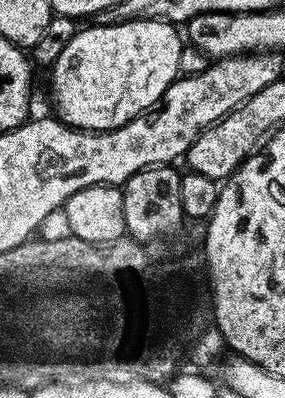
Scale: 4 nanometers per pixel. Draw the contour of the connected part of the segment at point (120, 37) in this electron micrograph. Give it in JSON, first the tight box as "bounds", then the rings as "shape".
{"bounds":[50,20,182,132],"shape":[[[127,20],[121,24],[92,24],[87,27],[76,31],[66,50],[62,50],[58,62],[54,62],[50,69],[55,115],[69,128],[83,128],[85,132],[109,132],[148,111],[177,80],[180,76],[182,36],[180,40],[176,33],[179,32],[177,25],[167,20]]]}

